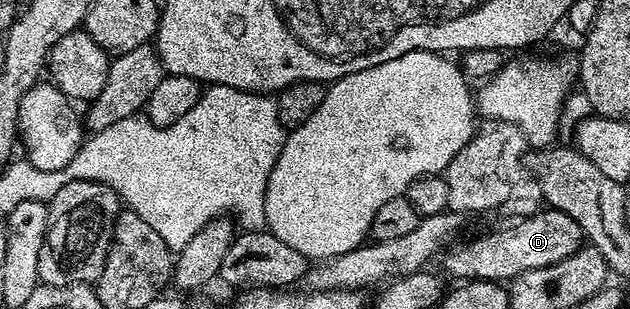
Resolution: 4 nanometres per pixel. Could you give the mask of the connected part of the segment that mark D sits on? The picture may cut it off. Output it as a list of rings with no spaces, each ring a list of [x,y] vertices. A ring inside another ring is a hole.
[[[543,209],[537,215],[528,215],[513,227],[500,227],[489,235],[480,235],[461,247],[453,246],[444,259],[443,270],[456,281],[490,279],[511,281],[530,269],[542,269],[563,259],[569,259],[582,246],[582,236],[578,221],[561,211]]]

